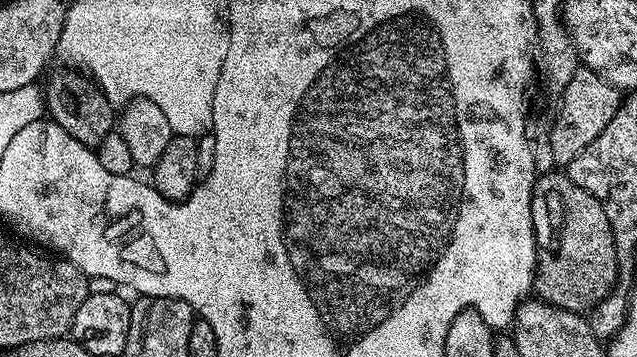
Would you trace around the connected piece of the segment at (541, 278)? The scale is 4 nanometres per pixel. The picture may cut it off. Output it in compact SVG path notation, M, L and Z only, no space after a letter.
M566 172L547 173L538 178L535 183L534 200L543 201L545 208L551 212L551 217L555 220L555 245L542 246L537 257L535 267L534 292L538 300L547 302L548 305L564 309L570 313L586 314L601 299L609 295L609 291L615 285L615 280L619 274L617 267L617 247L613 239L613 227L605 215L605 207L585 191L585 187L577 187L567 177Z

